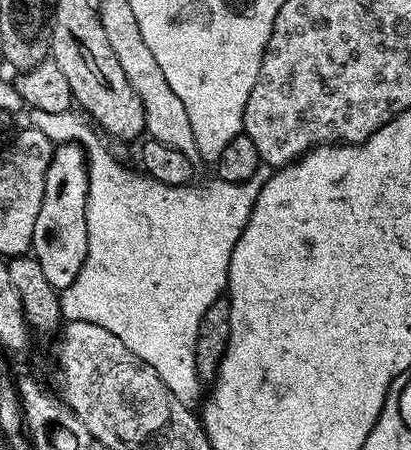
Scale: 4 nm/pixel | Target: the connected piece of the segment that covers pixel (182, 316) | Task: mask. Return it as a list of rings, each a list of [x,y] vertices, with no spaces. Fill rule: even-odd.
[[[31,109],[30,116],[32,116],[32,120],[30,120],[31,127],[42,130],[42,134],[46,134],[46,138],[50,138],[53,145],[75,144],[83,148],[88,164],[89,192],[88,201],[86,202],[86,238],[88,239],[88,249],[86,250],[85,261],[82,262],[82,266],[78,270],[77,277],[74,278],[68,288],[60,292],[61,317],[65,321],[92,322],[94,326],[102,326],[102,330],[110,330],[110,334],[114,334],[114,338],[119,338],[126,345],[126,350],[130,350],[130,354],[142,358],[142,362],[146,362],[146,366],[154,366],[154,374],[158,374],[158,378],[162,378],[162,382],[166,382],[166,386],[170,386],[170,394],[174,394],[174,398],[178,398],[178,402],[189,406],[195,405],[195,400],[197,399],[197,403],[202,396],[202,388],[200,392],[202,381],[196,372],[196,363],[194,362],[198,326],[202,322],[202,314],[206,314],[206,310],[210,310],[210,306],[214,306],[214,302],[225,295],[228,287],[230,258],[234,254],[234,246],[238,246],[238,238],[242,238],[242,230],[246,230],[246,222],[250,218],[250,210],[254,210],[254,202],[258,198],[258,194],[262,194],[262,186],[271,178],[274,170],[269,164],[261,162],[258,170],[254,170],[254,178],[246,178],[246,182],[241,184],[212,178],[209,184],[204,184],[201,188],[195,188],[195,183],[192,182],[182,186],[166,186],[143,171],[135,170],[136,172],[131,172],[100,141],[101,135],[89,124],[89,121],[81,118],[75,111],[48,114],[43,110]]]

